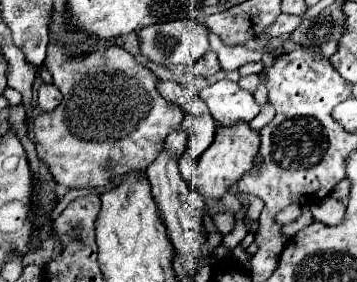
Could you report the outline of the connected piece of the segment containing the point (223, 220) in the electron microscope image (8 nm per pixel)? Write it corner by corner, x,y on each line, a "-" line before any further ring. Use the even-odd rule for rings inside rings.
223,213
223,215
217,215
213,221
215,221
215,227
219,229
219,233
221,233
221,235
229,233
229,231
233,229
233,223
235,223
233,215
225,215
225,213

